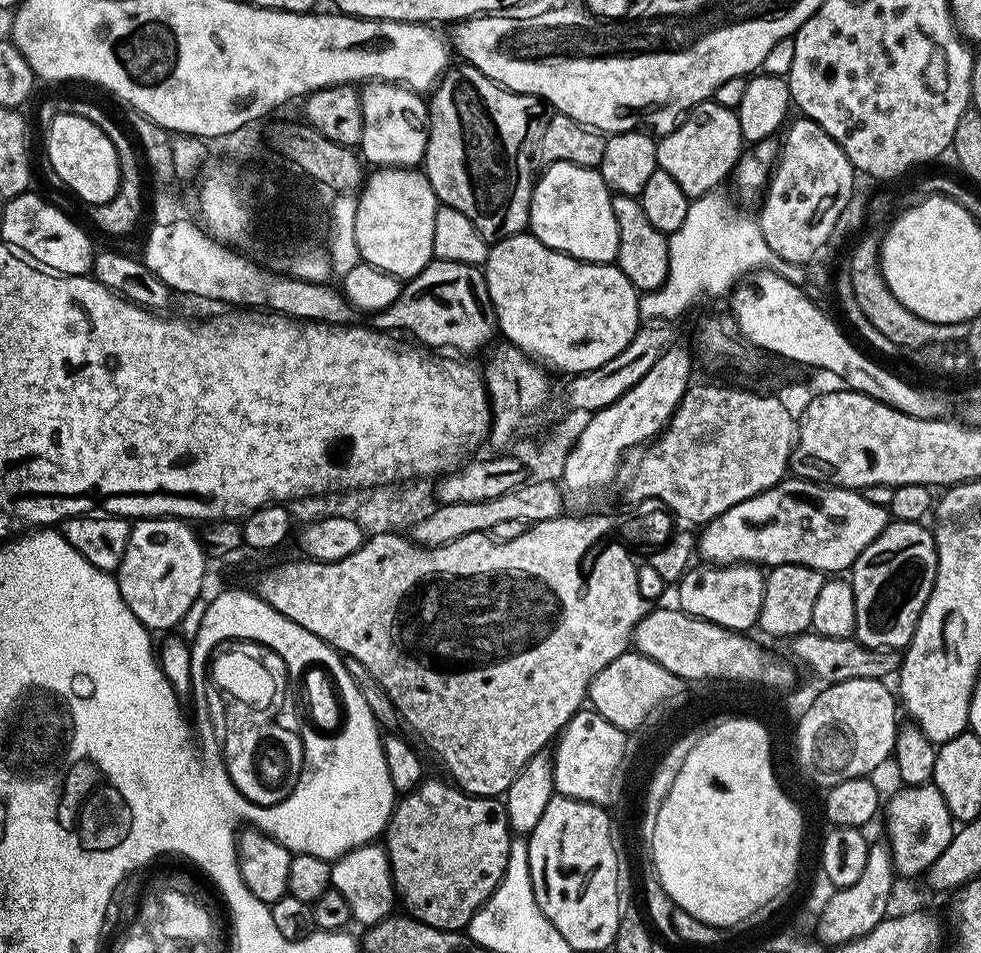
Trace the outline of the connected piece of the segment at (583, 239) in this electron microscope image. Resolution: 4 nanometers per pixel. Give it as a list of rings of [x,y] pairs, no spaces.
[[[554,162],[547,165],[543,169],[545,172],[539,173],[538,179],[532,185],[532,201],[530,202],[530,214],[528,215],[528,228],[531,235],[536,236],[542,241],[547,248],[558,250],[567,256],[573,256],[576,260],[588,260],[592,264],[610,264],[615,261],[618,254],[618,222],[614,218],[614,210],[612,209],[613,193],[606,186],[606,182],[601,178],[599,171],[595,168],[587,168],[586,166],[578,166],[570,162]]]

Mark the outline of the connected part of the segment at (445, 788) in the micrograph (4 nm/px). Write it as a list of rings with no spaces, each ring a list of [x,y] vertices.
[[[428,778],[413,792],[401,795],[396,807],[392,809],[391,818],[388,819],[382,843],[388,851],[390,870],[402,908],[404,904],[403,911],[426,926],[434,926],[447,932],[459,932],[467,929],[474,914],[500,885],[514,833],[508,826],[508,815],[499,799],[472,796],[469,792],[448,784]]]

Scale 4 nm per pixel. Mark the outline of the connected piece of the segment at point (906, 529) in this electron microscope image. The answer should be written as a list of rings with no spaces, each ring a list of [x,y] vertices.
[[[893,519],[858,554],[850,569],[856,611],[855,639],[867,648],[903,650],[914,638],[918,618],[936,581],[936,537],[914,521]]]

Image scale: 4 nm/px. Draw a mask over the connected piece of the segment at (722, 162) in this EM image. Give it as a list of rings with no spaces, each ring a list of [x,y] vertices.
[[[715,102],[696,105],[675,127],[661,136],[664,137],[659,137],[656,146],[659,171],[670,174],[670,178],[682,186],[689,198],[717,191],[721,187],[720,183],[723,180],[725,183],[731,177],[746,144],[735,111]]]

